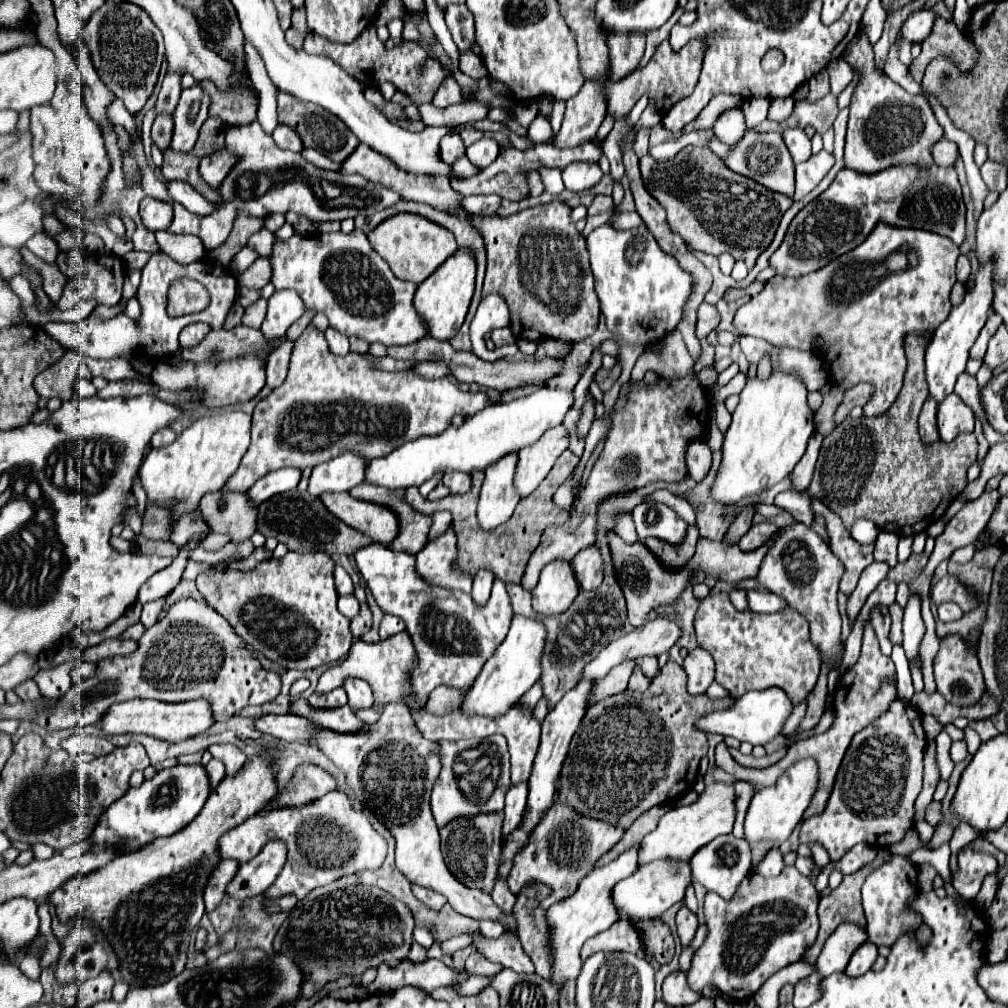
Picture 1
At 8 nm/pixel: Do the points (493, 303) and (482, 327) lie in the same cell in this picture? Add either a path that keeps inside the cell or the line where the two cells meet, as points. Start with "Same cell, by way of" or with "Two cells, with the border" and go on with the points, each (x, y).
Same cell, by way of (484, 317)

